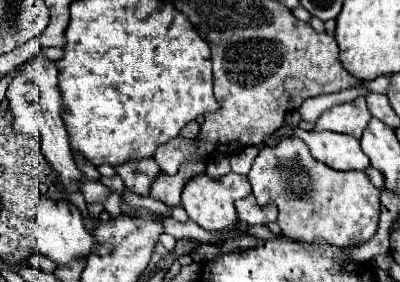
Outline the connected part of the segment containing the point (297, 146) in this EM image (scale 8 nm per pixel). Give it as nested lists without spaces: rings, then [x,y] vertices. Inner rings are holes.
[[[284,137],[276,147],[262,147],[254,165],[248,173],[248,181],[252,185],[252,193],[258,205],[268,205],[270,201],[278,207],[278,225],[284,237],[302,243],[316,243],[326,241],[334,247],[346,247],[350,243],[366,243],[374,237],[378,229],[380,217],[380,191],[370,183],[366,173],[362,171],[336,171],[322,161],[316,161],[304,141],[298,137]]]

